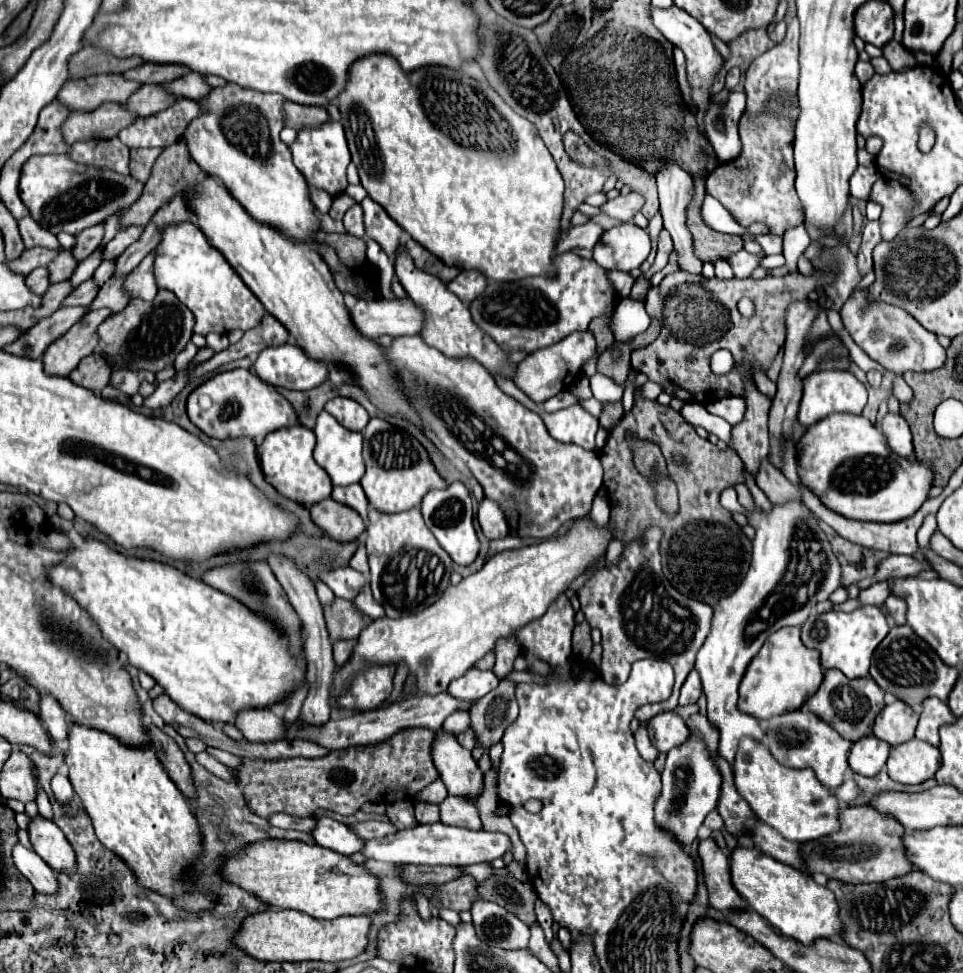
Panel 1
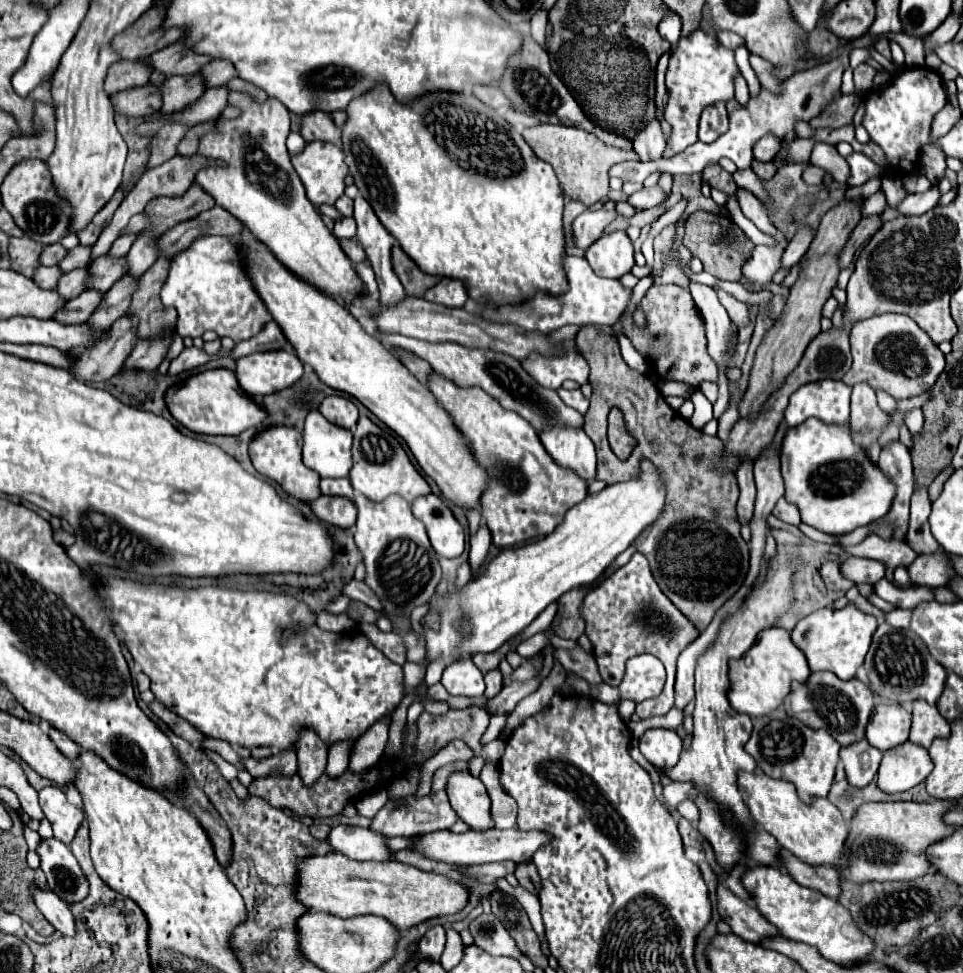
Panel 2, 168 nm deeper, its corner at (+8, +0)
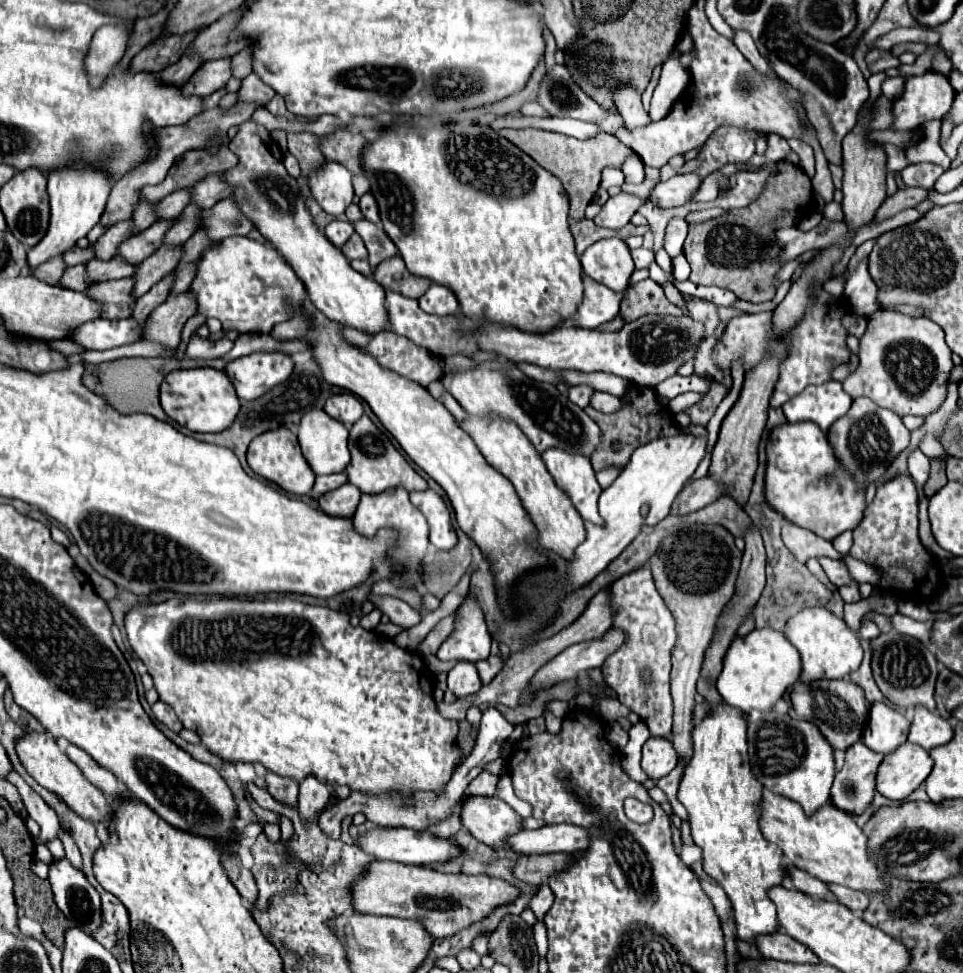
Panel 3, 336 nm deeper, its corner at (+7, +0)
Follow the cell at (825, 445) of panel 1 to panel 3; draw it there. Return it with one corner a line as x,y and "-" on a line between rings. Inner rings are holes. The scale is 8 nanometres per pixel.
784,423
772,429
766,445
764,499
784,519
814,531
826,541
854,529
866,509
864,491
854,483
852,475
842,469
826,433
814,423

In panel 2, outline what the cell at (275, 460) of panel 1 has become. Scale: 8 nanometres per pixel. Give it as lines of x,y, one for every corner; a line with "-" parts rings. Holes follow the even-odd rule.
267,427
267,429
259,431
249,445
249,455
251,455
253,467
261,475
277,481
287,495
297,497
305,503
311,503
313,499
321,497
321,491
319,491
321,477
313,469
305,467
301,461
301,433
297,429
293,429
293,427

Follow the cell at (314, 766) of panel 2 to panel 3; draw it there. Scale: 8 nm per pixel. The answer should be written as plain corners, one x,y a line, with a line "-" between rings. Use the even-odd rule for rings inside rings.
306,777
306,781
300,785
300,795
298,795
298,813
302,823
310,825
318,819
318,813
328,807
330,801
330,791
326,785
318,783
316,777

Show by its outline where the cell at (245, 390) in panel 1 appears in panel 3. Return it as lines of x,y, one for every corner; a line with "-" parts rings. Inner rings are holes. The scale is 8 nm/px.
210,367
178,369
166,375
160,387
160,403
172,421
194,433
218,433
228,429
240,409
240,401
226,373

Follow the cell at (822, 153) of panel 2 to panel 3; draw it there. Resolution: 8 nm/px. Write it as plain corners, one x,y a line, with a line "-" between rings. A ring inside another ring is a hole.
742,29
734,31
734,45
736,45
736,47
740,49
740,53
742,53
754,67
758,67
762,73
770,71
770,65
768,65
766,59
758,53
758,49
756,49
756,45
754,45
754,39
750,37
748,31
742,31

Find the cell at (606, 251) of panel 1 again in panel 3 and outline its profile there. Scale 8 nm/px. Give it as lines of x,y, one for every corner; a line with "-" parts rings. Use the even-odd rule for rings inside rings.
602,239
590,245
582,257
584,275
594,279
596,283
606,285
608,289
622,293
630,285
630,275
634,271
634,261
628,245
618,239

